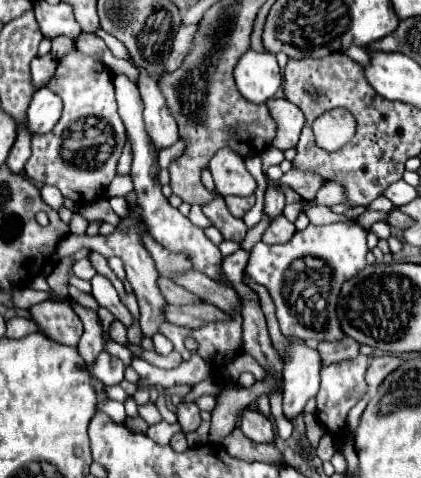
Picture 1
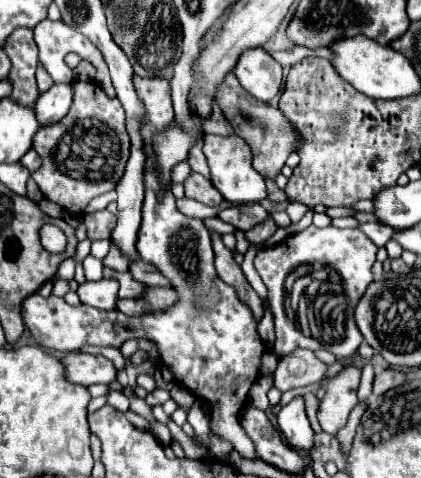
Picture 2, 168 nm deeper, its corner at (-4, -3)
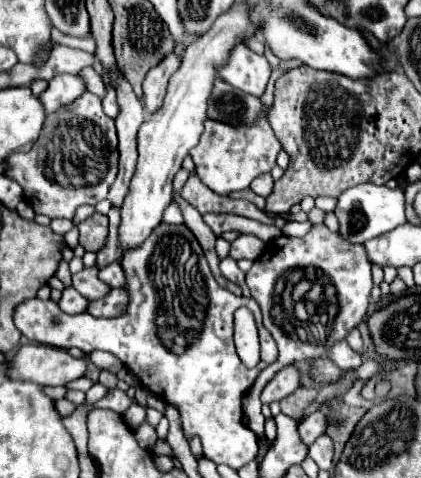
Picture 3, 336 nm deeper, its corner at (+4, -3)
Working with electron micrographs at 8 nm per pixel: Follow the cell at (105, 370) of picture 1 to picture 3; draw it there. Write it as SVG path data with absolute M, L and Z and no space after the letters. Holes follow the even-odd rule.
M22 345L18 353L14 355L12 361L8 361L8 377L14 381L32 381L36 385L66 385L74 379L76 375L84 375L86 363L84 359L74 359L68 355L64 349L48 347L48 345Z

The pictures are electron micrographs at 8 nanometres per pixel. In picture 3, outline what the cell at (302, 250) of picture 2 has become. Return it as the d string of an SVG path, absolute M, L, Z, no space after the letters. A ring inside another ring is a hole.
M324 223L312 225L312 229L304 237L278 237L266 243L264 253L254 261L252 269L246 275L246 283L252 291L252 299L262 309L264 327L272 333L278 343L278 361L268 365L250 387L246 397L242 399L244 413L248 415L248 427L262 439L264 437L264 417L260 413L260 393L266 383L286 365L300 359L312 359L314 355L326 355L336 341L346 339L346 335L358 327L368 315L368 301L372 291L372 275L370 263L364 255L364 247L348 247L334 231L330 231ZM296 269L298 275L304 275L306 287L304 295L296 299L294 309L284 309L282 297L278 295L280 279L286 271Z

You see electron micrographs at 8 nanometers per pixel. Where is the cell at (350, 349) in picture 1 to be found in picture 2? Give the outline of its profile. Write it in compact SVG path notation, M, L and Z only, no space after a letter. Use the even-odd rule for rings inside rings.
M296 349L290 355L284 355L274 373L274 385L284 393L290 389L306 387L318 383L326 377L328 365L314 357L308 349Z

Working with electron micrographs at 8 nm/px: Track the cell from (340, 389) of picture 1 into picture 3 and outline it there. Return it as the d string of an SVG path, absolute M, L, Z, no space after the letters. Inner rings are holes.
M322 411L312 413L304 423L298 425L298 433L304 445L312 445L326 431L326 415Z

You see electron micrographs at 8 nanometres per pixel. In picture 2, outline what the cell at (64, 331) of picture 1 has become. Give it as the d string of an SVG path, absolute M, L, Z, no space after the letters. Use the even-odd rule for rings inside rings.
M140 123L140 137L144 141L144 151L146 151L146 165L144 165L144 207L142 207L142 227L140 227L140 239L138 239L138 251L140 251L140 259L148 261L152 265L156 265L172 283L172 287L178 291L178 301L172 309L164 311L164 313L154 313L154 315L142 315L142 317L130 317L118 311L98 311L94 307L88 305L80 305L80 307L72 307L68 305L64 299L50 295L48 299L44 299L42 295L34 293L28 299L24 299L22 303L22 319L26 323L26 327L30 329L32 337L36 339L36 343L40 347L46 349L54 349L54 351L62 351L62 353L72 353L78 351L82 345L112 345L112 347L120 347L126 339L130 337L144 337L144 339L152 339L158 345L158 353L160 359L166 367L172 369L174 379L184 385L186 389L190 389L196 397L206 399L206 403L210 405L210 427L224 439L228 439L234 449L244 455L244 457L258 457L252 441L248 439L248 435L244 433L244 429L240 427L240 409L246 405L248 399L248 391L252 387L252 383L258 377L258 367L260 367L260 357L264 353L264 343L256 331L256 323L252 319L250 309L240 303L236 291L224 283L218 275L216 275L216 267L214 267L214 251L212 251L212 239L210 239L210 231L204 227L204 223L200 219L192 219L182 215L176 209L176 197L170 193L170 187L166 183L162 183L160 179L160 171L156 167L156 153L154 153L154 133L150 129L148 123Z

